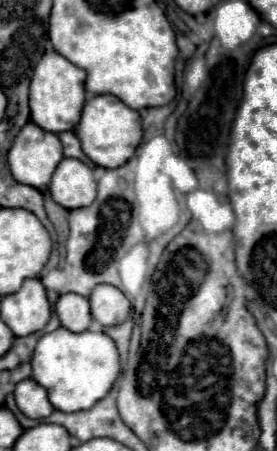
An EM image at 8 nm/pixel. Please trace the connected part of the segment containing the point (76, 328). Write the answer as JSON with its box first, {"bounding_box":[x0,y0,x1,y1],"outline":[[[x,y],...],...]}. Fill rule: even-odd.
{"bounding_box":[54,294,92,332],"outline":[[[62,294],[54,306],[62,328],[70,332],[86,332],[92,326],[88,298],[80,294]]]}

